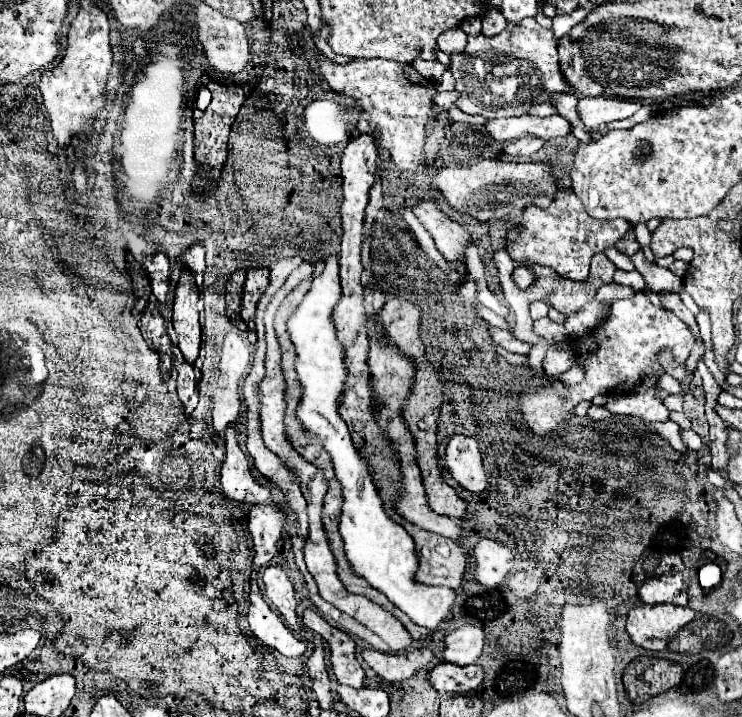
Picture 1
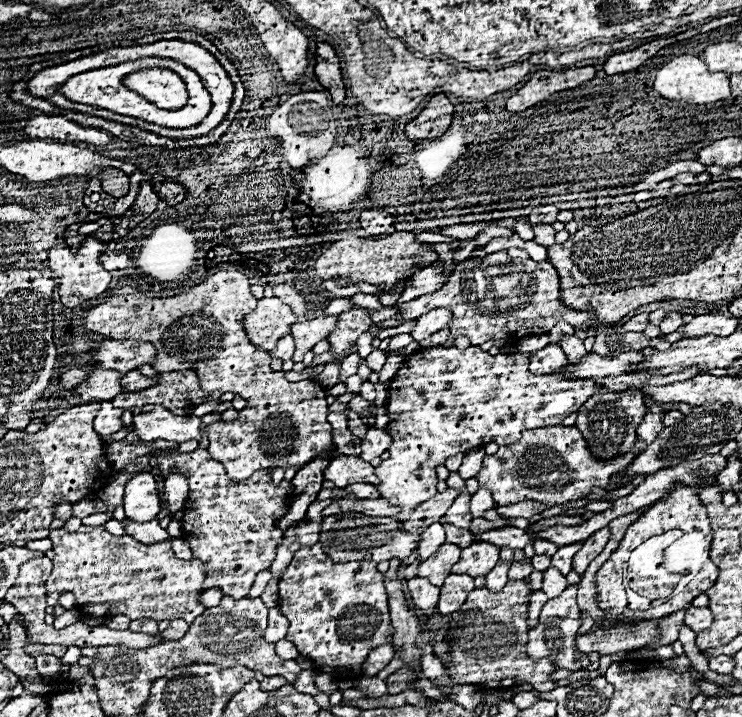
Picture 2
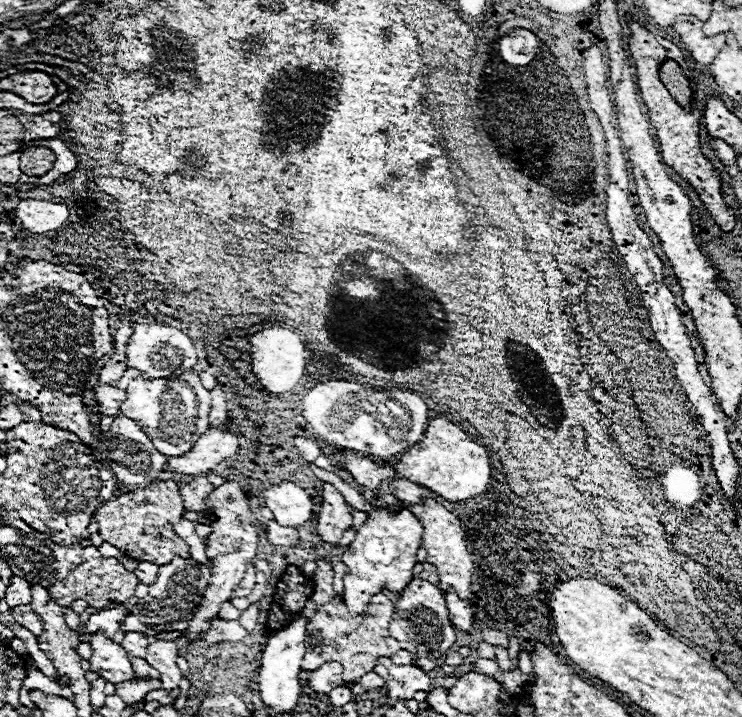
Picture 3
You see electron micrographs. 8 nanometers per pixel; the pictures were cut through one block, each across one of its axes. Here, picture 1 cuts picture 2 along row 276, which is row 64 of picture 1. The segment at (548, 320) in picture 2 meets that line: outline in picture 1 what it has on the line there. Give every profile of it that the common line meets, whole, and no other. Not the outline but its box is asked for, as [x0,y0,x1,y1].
[450,18,572,118]

